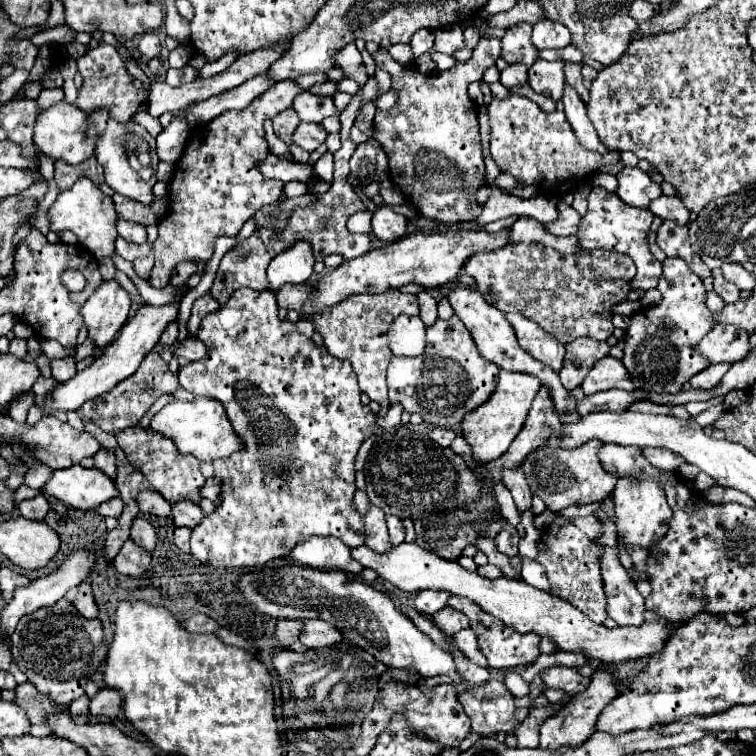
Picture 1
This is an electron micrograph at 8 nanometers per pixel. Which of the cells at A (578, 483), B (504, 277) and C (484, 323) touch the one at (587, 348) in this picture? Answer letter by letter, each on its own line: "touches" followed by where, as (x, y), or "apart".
A: apart
B: touches (586, 337)
C: touches (561, 383)

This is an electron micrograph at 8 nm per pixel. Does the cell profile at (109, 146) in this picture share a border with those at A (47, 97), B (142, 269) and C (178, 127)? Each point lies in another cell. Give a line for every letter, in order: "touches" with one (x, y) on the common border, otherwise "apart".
A: apart
B: apart
C: touches (156, 150)

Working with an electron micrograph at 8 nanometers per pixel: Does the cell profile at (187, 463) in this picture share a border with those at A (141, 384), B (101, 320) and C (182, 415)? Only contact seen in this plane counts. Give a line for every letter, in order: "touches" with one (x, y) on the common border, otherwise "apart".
A: touches (126, 428)
B: apart
C: touches (175, 444)

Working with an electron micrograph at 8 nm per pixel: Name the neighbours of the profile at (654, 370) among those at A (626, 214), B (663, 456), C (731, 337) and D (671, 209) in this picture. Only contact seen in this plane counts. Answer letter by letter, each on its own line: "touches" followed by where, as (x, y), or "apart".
A: touches (660, 274)
B: apart
C: touches (699, 343)
D: apart

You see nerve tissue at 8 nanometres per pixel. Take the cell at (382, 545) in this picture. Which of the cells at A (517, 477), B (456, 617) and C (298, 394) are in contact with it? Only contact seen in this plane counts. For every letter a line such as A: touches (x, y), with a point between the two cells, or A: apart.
A: apart
B: apart
C: touches (364, 529)

